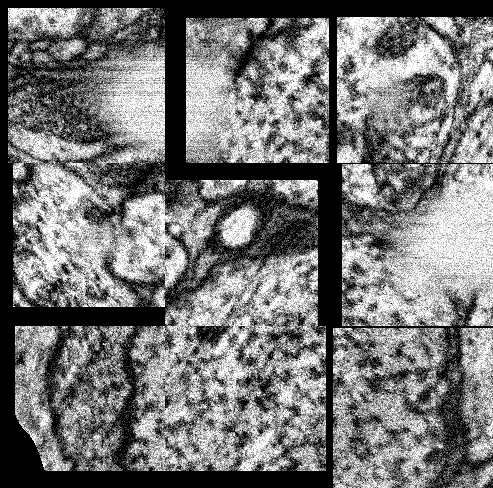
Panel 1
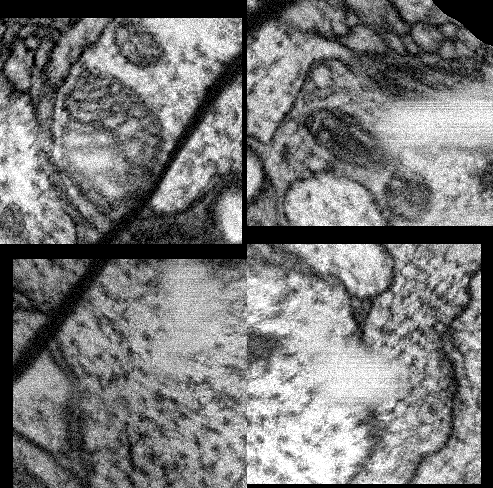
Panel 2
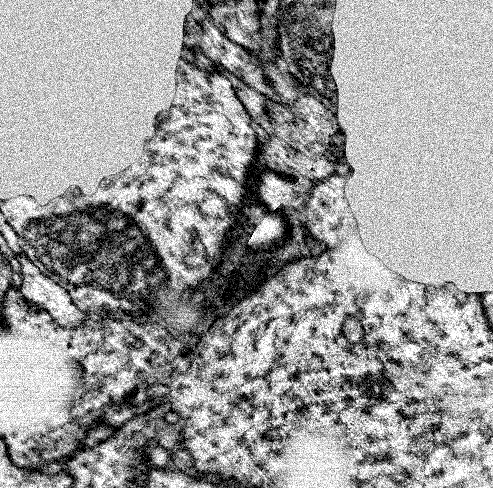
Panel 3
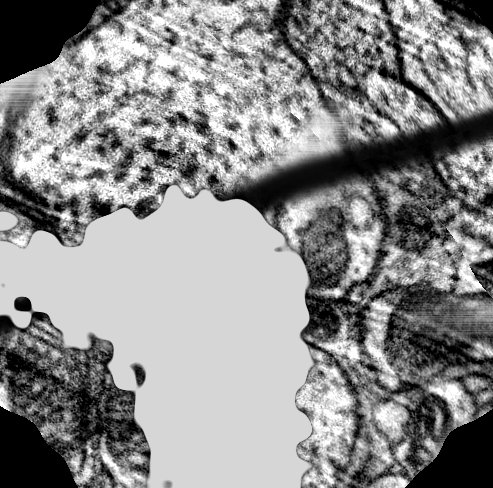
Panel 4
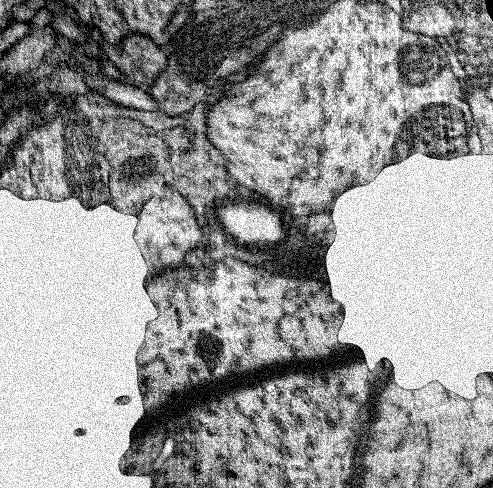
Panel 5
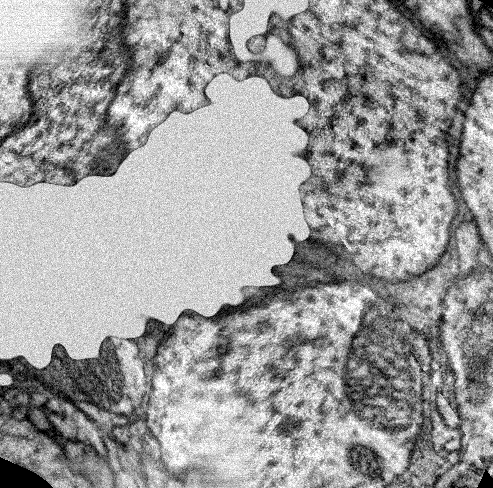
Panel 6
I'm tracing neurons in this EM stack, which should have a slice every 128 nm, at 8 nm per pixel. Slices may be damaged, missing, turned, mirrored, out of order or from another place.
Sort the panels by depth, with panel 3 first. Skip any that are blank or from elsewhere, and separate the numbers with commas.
3, 5, 2, 1, 6, 4

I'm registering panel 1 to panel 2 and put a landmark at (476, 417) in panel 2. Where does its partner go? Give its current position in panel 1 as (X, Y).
(20, 413)

